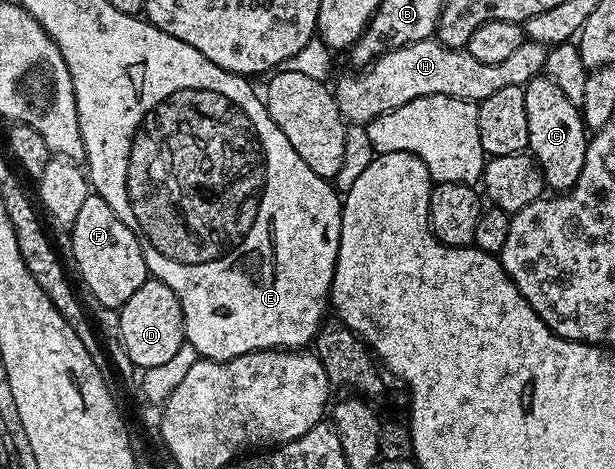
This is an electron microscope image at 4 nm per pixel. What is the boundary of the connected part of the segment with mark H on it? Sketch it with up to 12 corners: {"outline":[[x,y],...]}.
{"outline":[[427,38],[334,85],[345,123],[422,96],[480,103],[541,77],[549,47],[502,64]]}

